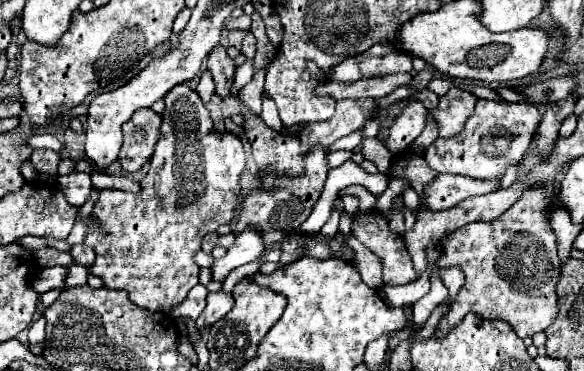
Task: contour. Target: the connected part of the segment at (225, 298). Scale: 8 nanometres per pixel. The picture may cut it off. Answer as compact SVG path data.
M222 289L218 293L210 293L208 295L208 303L206 303L206 309L204 313L196 319L196 327L198 331L214 325L216 321L224 319L224 315L234 307L234 299L230 293L224 293Z

